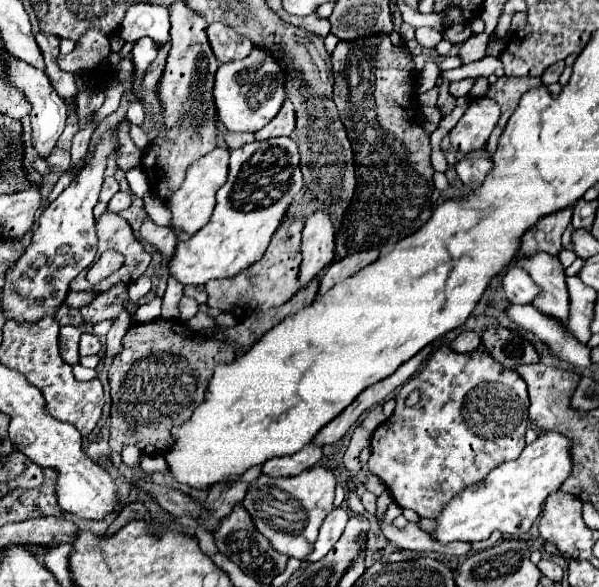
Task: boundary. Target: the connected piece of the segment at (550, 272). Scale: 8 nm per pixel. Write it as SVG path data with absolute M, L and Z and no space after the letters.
M531 255L519 257L517 265L521 265L531 275L531 279L543 289L543 293L533 301L533 307L537 307L539 313L553 317L563 327L567 327L569 293L559 259L551 255Z

